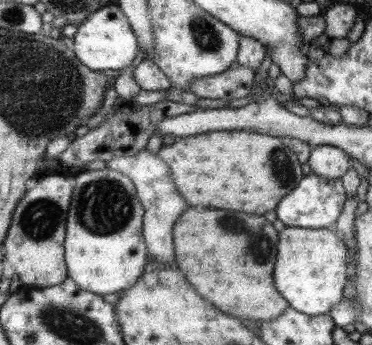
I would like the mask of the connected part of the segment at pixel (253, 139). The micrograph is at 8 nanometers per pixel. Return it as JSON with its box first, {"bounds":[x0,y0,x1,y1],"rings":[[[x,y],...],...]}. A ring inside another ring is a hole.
{"bounds":[157,130,302,215],"rings":[[[251,130],[210,131],[194,136],[183,136],[173,144],[163,145],[157,155],[175,169],[179,189],[187,193],[193,207],[229,209],[263,215],[278,207],[277,203],[293,191],[302,180],[301,162],[280,137]],[[267,201],[273,207],[265,207]]]}

